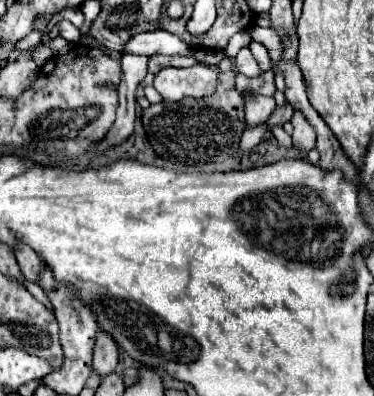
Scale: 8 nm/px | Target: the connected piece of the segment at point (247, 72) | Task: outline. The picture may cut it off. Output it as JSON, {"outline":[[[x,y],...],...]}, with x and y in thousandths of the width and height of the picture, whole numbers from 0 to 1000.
{"outline":[[[663,116],[631,136],[631,167],[636,167],[636,182],[647,182],[652,192],[674,192],[674,197],[695,192],[695,172],[690,172]]]}

